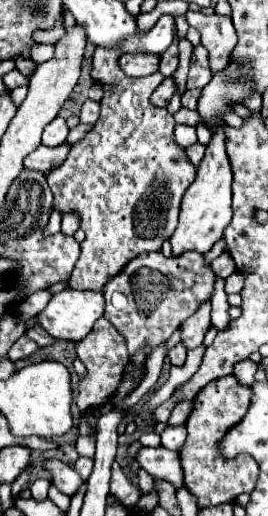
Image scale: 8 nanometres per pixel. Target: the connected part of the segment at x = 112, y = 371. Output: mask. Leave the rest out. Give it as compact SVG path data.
M100 317L100 321L96 321L94 329L78 343L78 357L86 365L88 377L80 381L76 405L80 411L96 409L102 405L102 401L106 401L116 391L116 383L120 383L122 371L130 357L128 349L124 345L124 339L120 337L120 333L116 333L116 329L108 329L108 321L104 317Z

